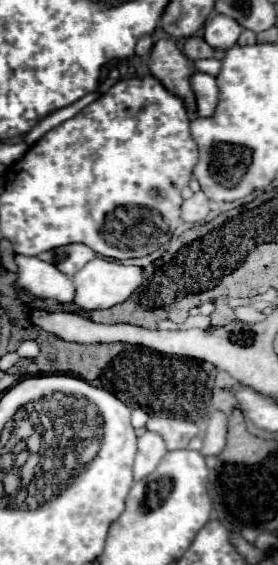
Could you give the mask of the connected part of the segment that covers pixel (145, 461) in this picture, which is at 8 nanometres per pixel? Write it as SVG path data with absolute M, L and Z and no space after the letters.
M146 427L146 433L138 439L138 453L136 453L136 461L134 461L134 479L140 481L146 475L150 475L166 453L168 453L168 449L166 449L162 437Z

